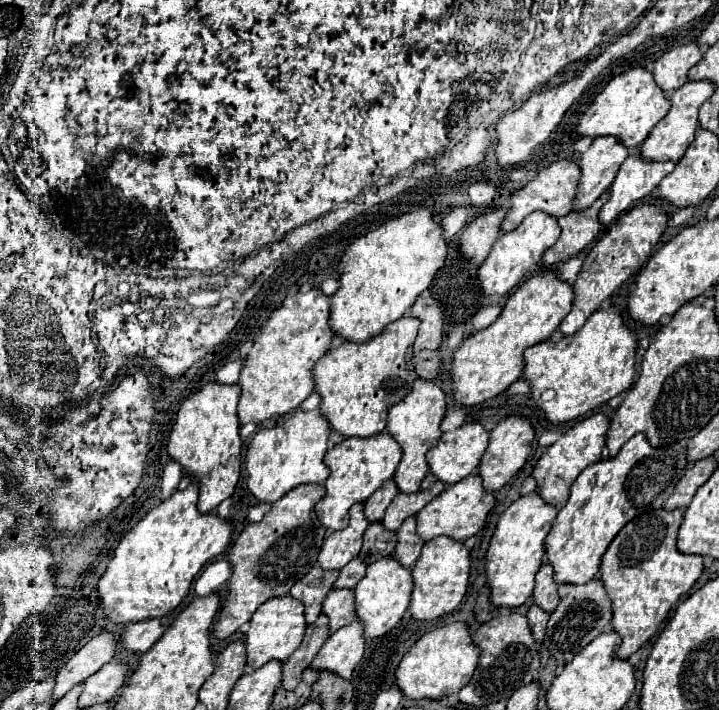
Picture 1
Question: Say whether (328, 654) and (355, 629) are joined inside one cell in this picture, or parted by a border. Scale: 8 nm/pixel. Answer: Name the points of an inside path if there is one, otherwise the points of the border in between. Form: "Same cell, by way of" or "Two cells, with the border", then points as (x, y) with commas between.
Same cell, by way of (337, 653)

